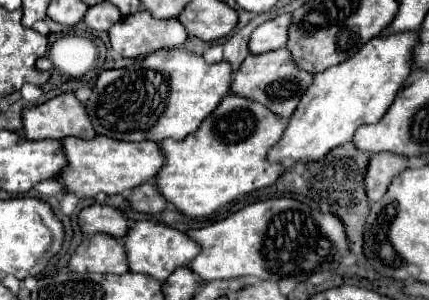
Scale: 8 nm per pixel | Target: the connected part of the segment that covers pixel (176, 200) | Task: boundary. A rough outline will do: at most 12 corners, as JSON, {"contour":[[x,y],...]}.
{"contour":[[226,96],[184,140],[162,140],[162,196],[208,216],[274,184],[286,120]]}

